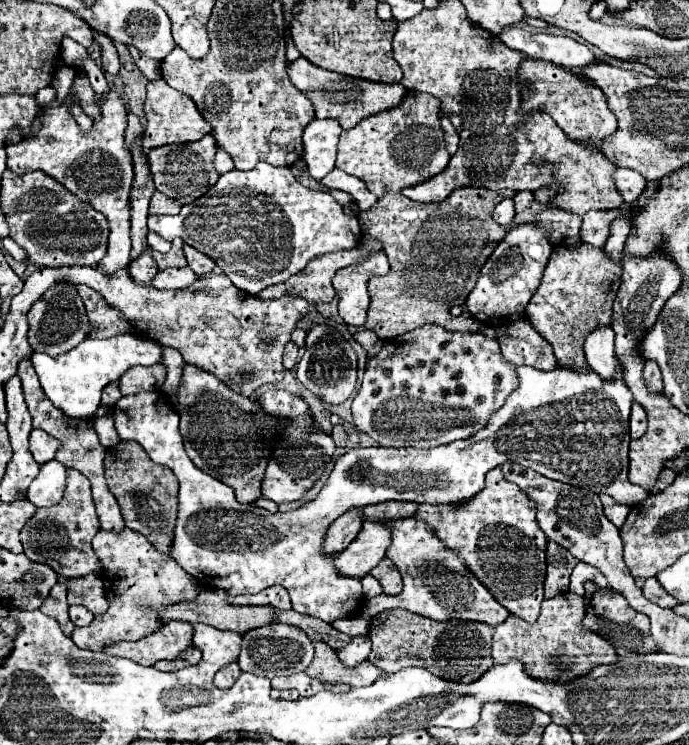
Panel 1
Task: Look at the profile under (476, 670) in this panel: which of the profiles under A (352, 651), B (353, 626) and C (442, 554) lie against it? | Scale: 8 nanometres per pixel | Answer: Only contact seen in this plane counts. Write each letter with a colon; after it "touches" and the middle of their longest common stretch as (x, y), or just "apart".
A: touches (370, 646)
B: touches (369, 626)
C: touches (436, 619)

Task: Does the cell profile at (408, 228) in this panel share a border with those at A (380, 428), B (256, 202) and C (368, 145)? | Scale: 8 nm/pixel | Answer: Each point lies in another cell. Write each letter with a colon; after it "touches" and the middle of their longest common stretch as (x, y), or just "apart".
A: touches (428, 323)
B: touches (359, 225)
C: touches (390, 193)

